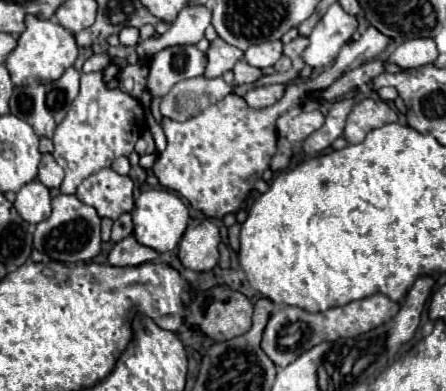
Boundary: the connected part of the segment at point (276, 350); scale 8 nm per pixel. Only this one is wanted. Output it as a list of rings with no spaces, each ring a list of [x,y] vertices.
[[[374,293],[370,297],[352,301],[344,307],[332,307],[326,313],[320,313],[320,319],[316,313],[308,313],[304,309],[290,307],[290,305],[280,305],[268,319],[268,325],[262,333],[260,347],[272,359],[274,365],[286,367],[294,359],[298,359],[298,355],[302,355],[302,351],[308,351],[310,347],[316,347],[322,341],[336,341],[336,339],[358,337],[362,333],[368,333],[368,331],[380,327],[382,323],[390,321],[398,311],[400,311],[400,303],[388,299],[382,293]]]

